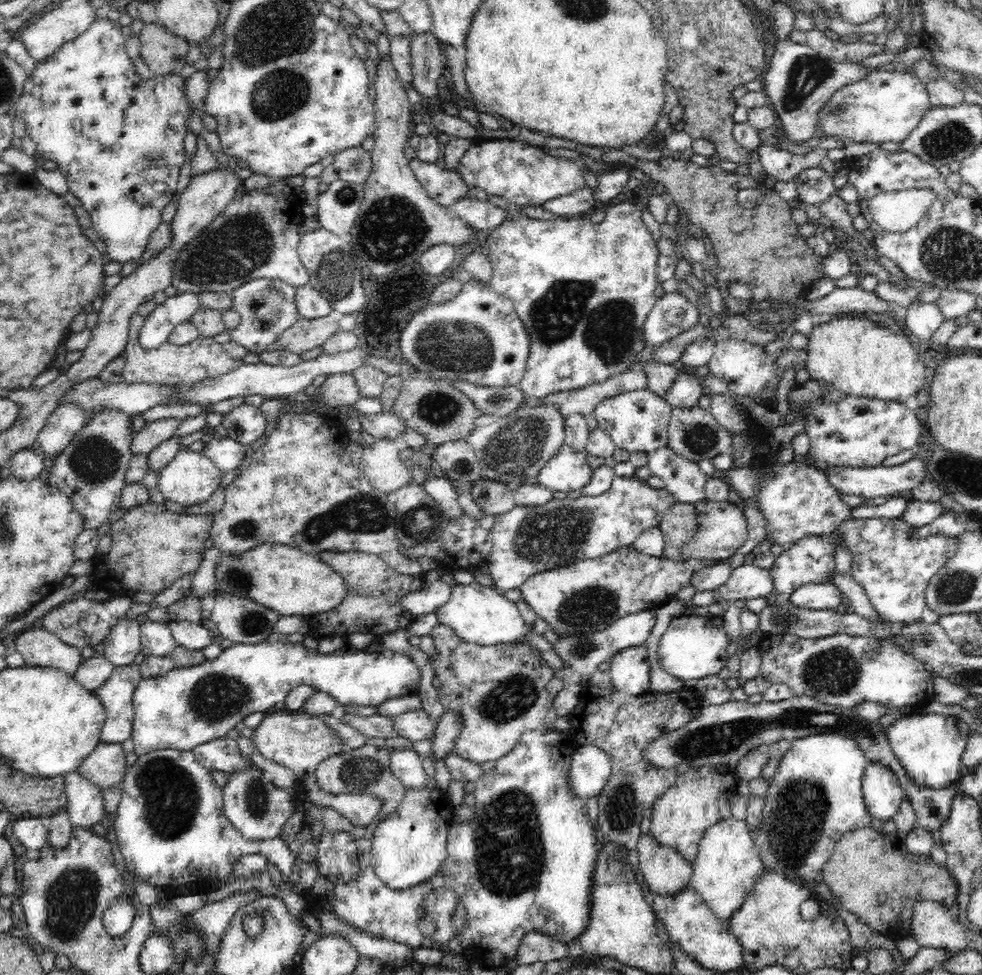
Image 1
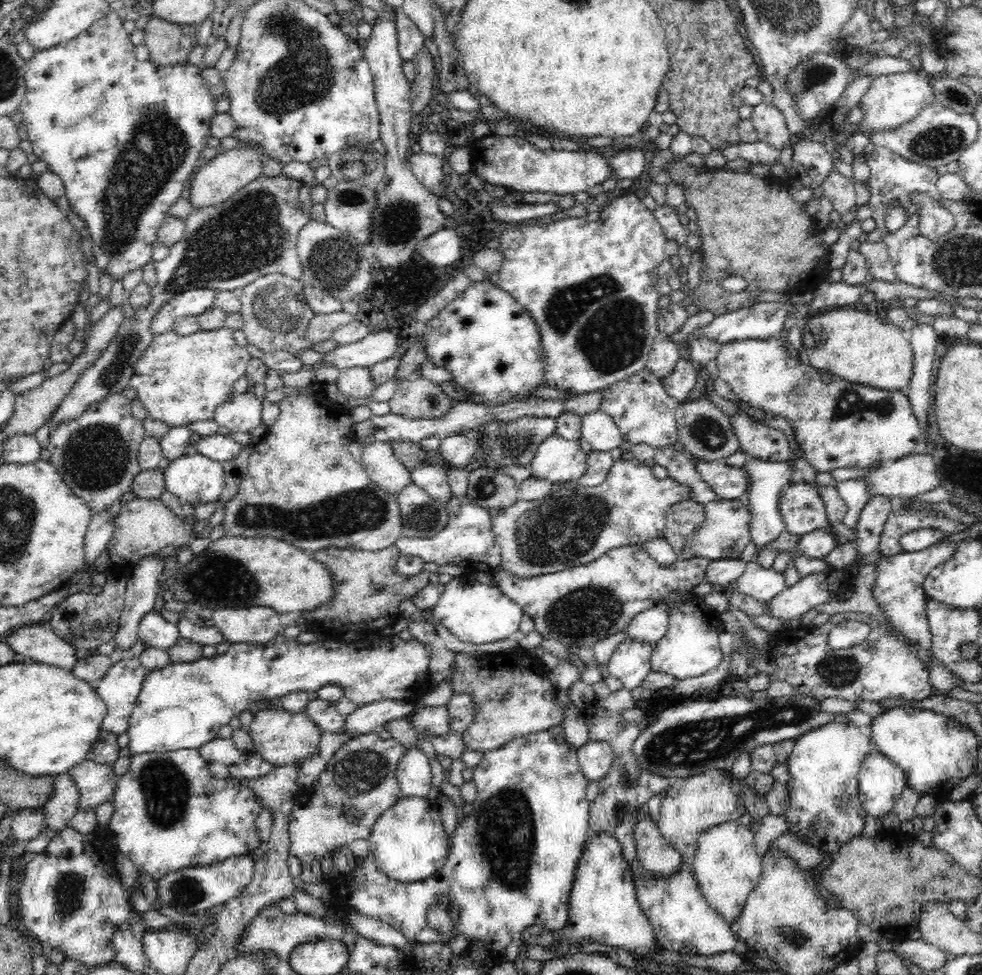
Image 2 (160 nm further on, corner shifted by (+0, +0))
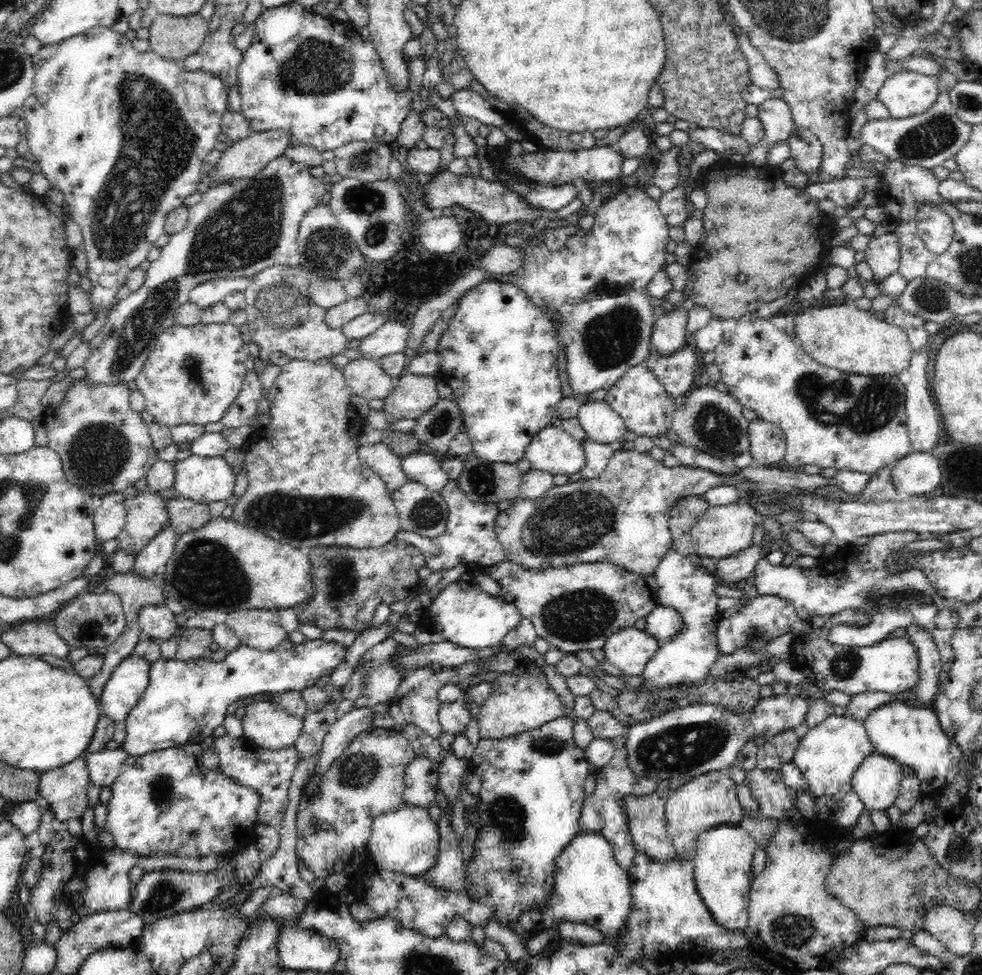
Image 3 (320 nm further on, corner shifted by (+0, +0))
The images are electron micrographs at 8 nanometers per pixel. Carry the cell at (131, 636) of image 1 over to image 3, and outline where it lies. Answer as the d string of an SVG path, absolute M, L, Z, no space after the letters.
M168 524L152 540L135 555L134 573L152 578L156 573L163 572L165 564L175 549L178 535L174 525Z

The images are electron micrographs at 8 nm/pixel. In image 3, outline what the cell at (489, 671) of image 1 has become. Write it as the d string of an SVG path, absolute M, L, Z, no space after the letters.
M524 660L510 673L493 683L493 694L485 700L478 715L480 738L503 739L540 728L564 715L564 703L534 663Z

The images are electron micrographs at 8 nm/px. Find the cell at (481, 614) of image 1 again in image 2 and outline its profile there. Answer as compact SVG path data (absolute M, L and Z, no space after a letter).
M460 575L444 585L444 592L432 612L435 621L444 625L460 641L476 645L516 636L524 616L522 608L504 596L497 587Z

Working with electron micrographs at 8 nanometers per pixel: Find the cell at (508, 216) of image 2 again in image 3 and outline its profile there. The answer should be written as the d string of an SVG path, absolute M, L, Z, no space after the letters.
M534 186L524 199L534 210L545 213L558 211L579 198L581 190L576 186Z

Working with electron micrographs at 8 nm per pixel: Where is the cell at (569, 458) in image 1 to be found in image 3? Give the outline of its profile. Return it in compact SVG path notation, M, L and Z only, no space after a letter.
M551 425L544 427L532 437L530 444L527 446L524 460L534 470L544 471L554 476L556 474L566 474L568 477L575 472L579 472L586 464L583 443L572 438L572 435L568 434L562 426Z

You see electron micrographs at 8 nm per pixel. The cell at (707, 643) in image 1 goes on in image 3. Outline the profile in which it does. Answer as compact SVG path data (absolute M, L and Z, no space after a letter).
M668 550L653 577L659 605L674 608L683 617L683 630L668 641L659 644L658 651L646 663L642 676L642 688L651 691L669 690L678 687L701 686L709 679L710 669L719 658L717 629L721 622L716 586L723 584L714 572L700 565L698 556L683 555Z

